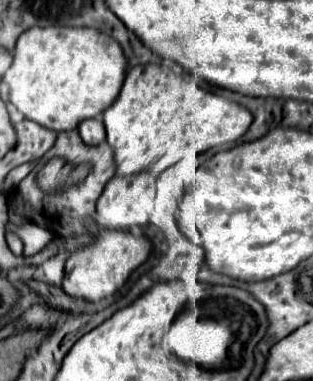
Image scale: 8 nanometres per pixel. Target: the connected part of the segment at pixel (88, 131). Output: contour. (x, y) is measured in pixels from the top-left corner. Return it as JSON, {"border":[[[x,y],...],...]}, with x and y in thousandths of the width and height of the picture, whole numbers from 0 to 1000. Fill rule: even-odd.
{"border":[[[278,312],[246,333],[272,381],[316,381],[335,370],[335,328],[323,312]]]}

